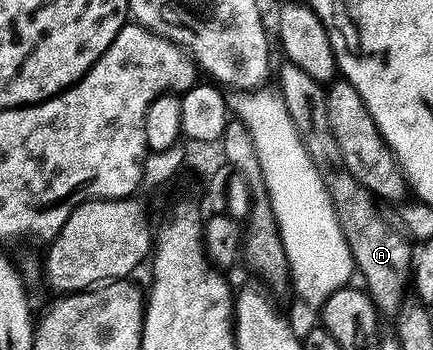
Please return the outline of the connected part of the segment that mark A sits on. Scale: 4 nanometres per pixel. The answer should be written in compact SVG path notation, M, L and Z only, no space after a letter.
M292 63L281 73L276 74L274 80L277 105L284 117L293 121L295 134L303 142L305 153L309 153L325 189L329 193L329 201L333 205L339 228L347 242L350 262L353 264L354 270L356 267L360 277L363 278L364 284L362 283L362 286L371 296L371 301L380 316L398 316L404 306L403 290L406 287L408 290L409 276L413 271L412 244L394 226L391 228L383 220L376 196L372 195L366 187L361 186L333 158L333 144L331 133L327 129L327 120L321 117L320 112L319 115L315 112L315 98L318 95L320 98L321 95L320 84L309 78L301 69L297 69Z

